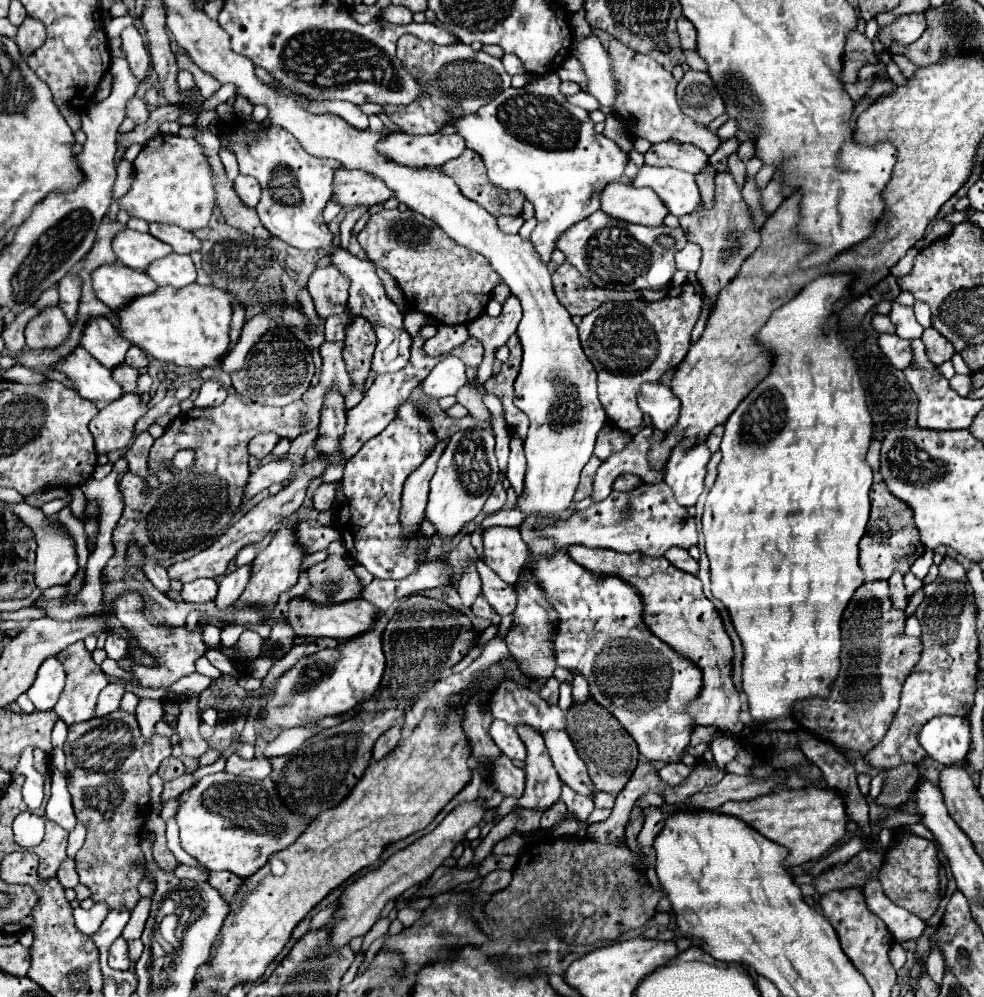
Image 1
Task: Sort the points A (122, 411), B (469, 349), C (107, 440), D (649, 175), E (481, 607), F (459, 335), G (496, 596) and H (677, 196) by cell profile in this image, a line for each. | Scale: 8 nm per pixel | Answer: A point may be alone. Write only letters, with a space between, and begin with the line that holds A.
A C
B
D H
E
F
G

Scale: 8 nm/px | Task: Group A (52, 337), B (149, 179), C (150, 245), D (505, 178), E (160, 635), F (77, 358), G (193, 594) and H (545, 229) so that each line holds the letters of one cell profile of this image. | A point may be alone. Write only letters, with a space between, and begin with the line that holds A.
A
B
C
D H
E
F
G

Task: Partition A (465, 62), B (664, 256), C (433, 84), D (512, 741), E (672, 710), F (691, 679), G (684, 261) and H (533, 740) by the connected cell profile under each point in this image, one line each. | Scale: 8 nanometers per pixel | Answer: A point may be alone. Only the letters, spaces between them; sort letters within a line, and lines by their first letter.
A C
B
D
E F
G
H

